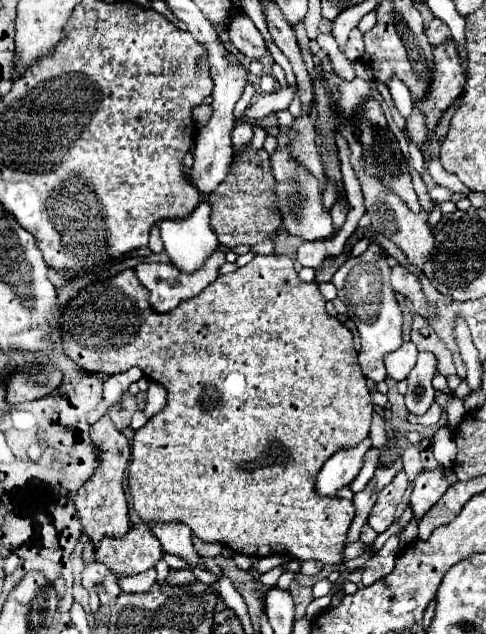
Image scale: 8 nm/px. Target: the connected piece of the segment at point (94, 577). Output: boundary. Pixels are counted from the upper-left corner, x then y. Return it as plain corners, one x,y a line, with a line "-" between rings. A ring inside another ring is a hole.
99,562
87,564
85,570
83,570
83,574
81,574
81,582
83,582
83,586
89,590
89,603
92,613
95,613
100,607
96,586
107,574
109,574
109,570
107,570
103,564
99,564

